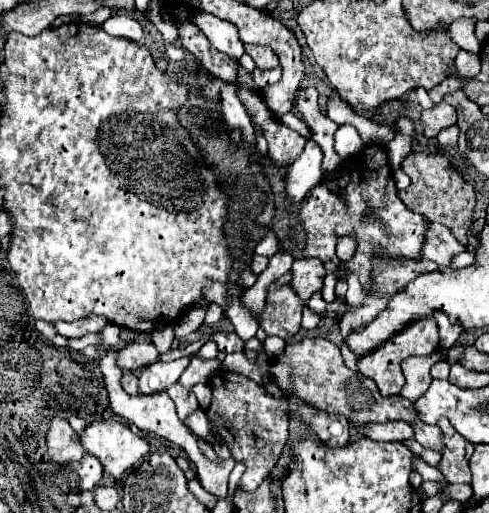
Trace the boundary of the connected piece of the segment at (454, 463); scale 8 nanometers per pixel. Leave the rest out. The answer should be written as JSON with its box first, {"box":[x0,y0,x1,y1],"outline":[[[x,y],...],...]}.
{"box":[437,418,471,484],"outline":[[[439,418],[437,424],[443,430],[445,444],[447,444],[447,450],[443,452],[443,460],[439,464],[439,470],[443,472],[443,476],[449,482],[469,484],[471,472],[469,472],[469,464],[465,458],[466,446],[469,442],[445,418]]]}

